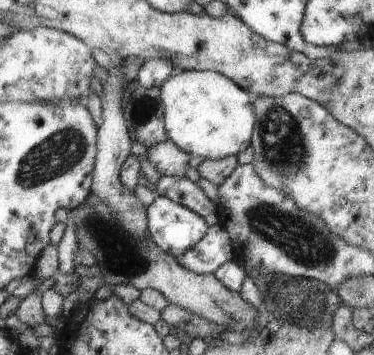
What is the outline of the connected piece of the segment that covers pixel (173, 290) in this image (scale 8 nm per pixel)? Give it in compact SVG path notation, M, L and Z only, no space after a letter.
M91 194L73 211L73 222L80 247L88 250L96 258L100 267L101 277L105 278L109 285L131 284L140 291L153 288L161 292L171 305L181 306L194 312L203 318L223 326L231 332L243 332L253 329L258 324L261 314L253 304L244 300L240 292L231 292L211 274L195 274L187 268L183 268L176 257L161 250L153 242L149 233L143 236L135 236L127 232L119 220L115 220L113 212L107 204L103 204L97 197Z

